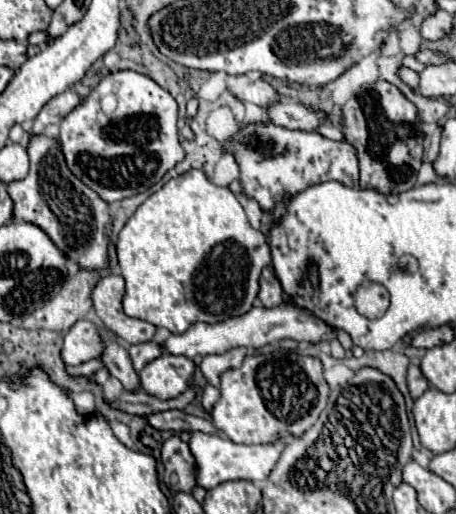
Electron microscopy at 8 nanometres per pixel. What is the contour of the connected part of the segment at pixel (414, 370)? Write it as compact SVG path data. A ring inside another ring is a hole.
M409 365L409 369L407 369L407 387L409 387L409 393L413 399L421 397L425 393L425 389L429 387L427 379L423 377L423 373L417 365Z

